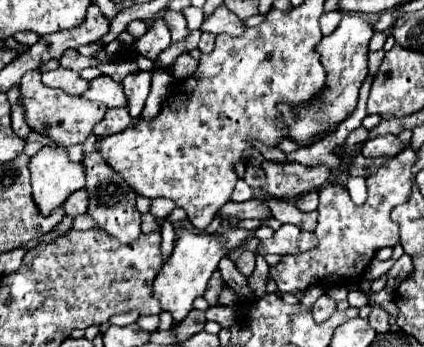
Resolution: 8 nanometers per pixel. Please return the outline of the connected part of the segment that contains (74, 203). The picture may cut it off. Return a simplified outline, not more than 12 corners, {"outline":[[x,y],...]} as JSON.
{"outline":[[76,190],[64,202],[72,218],[86,212],[86,190]]}

